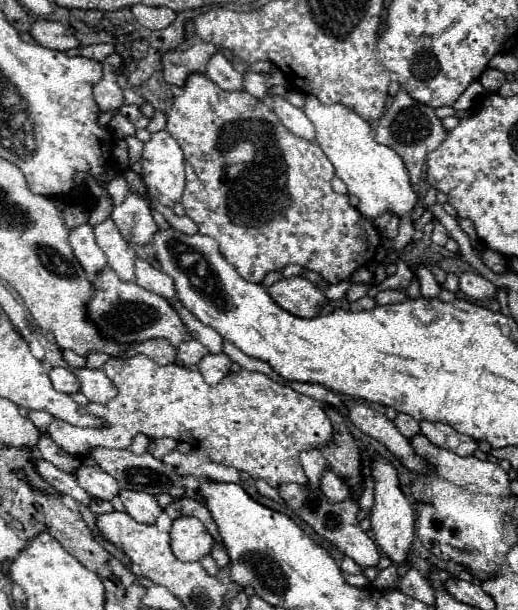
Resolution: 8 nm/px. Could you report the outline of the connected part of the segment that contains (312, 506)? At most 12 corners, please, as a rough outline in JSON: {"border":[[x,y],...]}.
{"border":[[319,449],[299,455],[307,485],[279,495],[323,539],[361,567],[379,549],[357,521],[353,497],[329,503],[319,491],[327,461]]}

